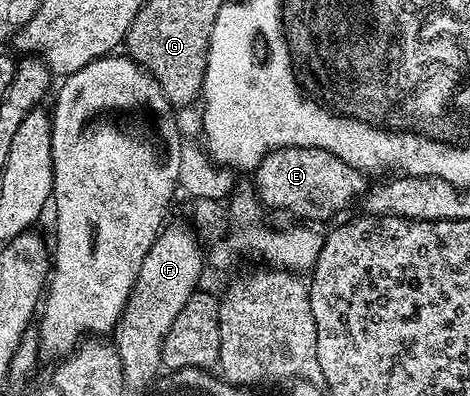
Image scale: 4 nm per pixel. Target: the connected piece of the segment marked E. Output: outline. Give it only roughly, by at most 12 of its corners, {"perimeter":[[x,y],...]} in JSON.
{"perimeter":[[316,148],[256,166],[265,207],[316,224],[365,193],[365,175]]}

